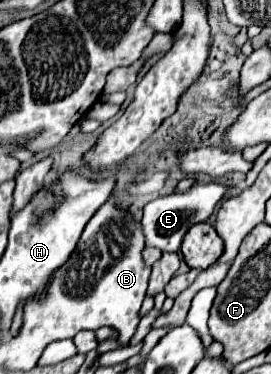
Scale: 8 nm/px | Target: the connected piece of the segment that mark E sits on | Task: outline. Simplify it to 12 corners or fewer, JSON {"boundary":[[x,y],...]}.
{"boundary":[[223,181],[195,183],[147,203],[145,243],[179,251],[189,227],[229,197]]}

